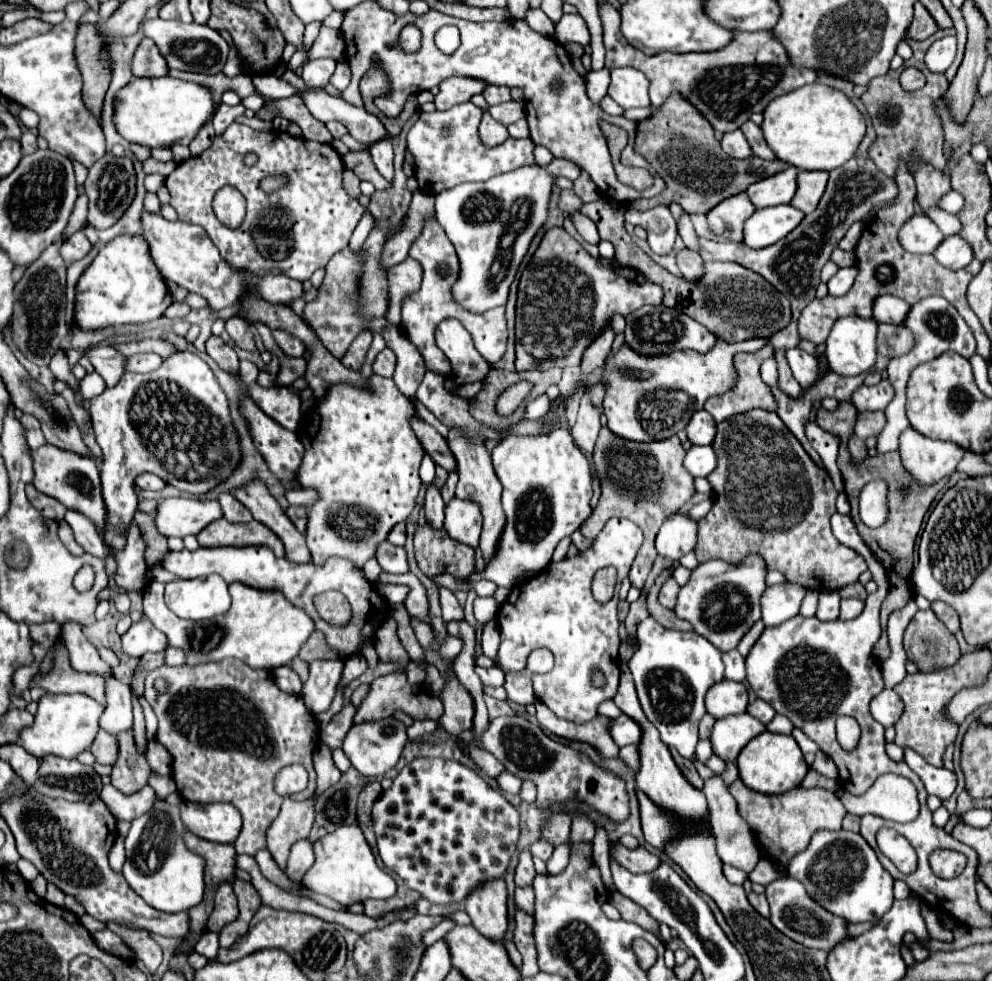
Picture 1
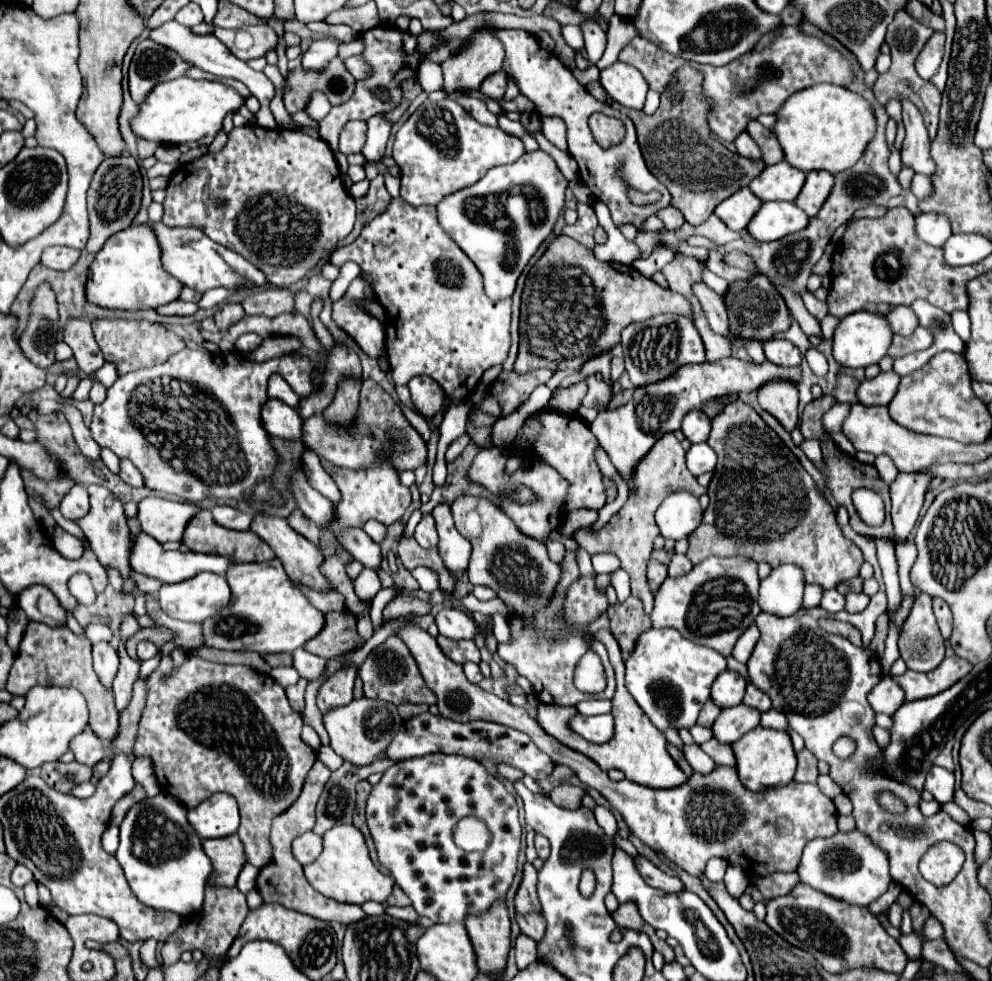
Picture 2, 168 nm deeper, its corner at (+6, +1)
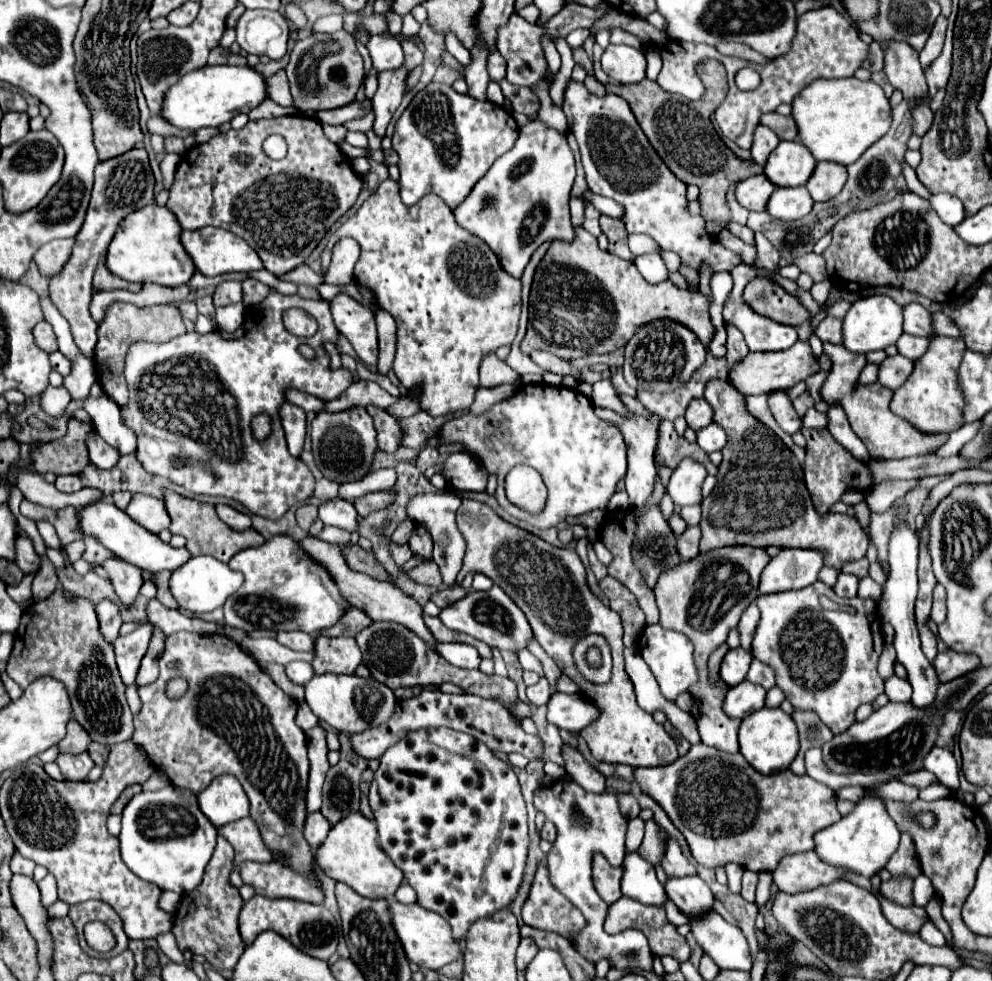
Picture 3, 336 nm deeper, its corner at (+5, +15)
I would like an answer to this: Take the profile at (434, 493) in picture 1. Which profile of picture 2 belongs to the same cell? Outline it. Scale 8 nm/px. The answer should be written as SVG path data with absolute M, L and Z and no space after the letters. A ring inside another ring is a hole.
M424 514L420 524L416 526L414 530L414 538L418 540L420 546L424 548L430 548L430 546L436 546L438 544L438 534L436 534L436 528L434 528L434 518L432 514Z

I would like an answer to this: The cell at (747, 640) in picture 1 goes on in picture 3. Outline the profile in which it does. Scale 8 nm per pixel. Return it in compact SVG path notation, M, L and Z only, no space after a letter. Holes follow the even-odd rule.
M753 602L753 604L747 606L747 610L743 612L741 622L739 622L739 630L741 630L741 646L743 646L745 650L751 650L751 640L753 640L757 622L759 622L759 608L757 608L757 604Z

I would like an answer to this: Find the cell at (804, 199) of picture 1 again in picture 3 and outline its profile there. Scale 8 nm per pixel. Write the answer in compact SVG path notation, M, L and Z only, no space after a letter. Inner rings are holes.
M819 162L817 172L813 172L813 176L805 186L815 202L827 202L833 196L837 196L837 192L841 192L845 180L847 180L845 166L835 162Z

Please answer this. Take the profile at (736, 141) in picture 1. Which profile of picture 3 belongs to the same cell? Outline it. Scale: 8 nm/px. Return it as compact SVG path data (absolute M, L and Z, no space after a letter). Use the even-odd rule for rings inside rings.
M757 126L753 148L751 148L751 158L757 160L759 166L765 166L769 154L777 148L777 144L779 144L779 138L773 130L769 130L765 126Z

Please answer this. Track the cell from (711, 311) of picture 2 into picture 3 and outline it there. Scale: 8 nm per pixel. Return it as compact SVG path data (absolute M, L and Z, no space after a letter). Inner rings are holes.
M727 326L727 372L737 362L741 362L747 354L749 354L749 348L747 348L741 332L737 332L733 326Z

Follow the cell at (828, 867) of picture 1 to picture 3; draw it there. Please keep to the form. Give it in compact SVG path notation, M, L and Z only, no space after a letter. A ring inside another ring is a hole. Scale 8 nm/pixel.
M861 798L853 812L843 816L837 824L815 834L815 850L817 854L833 866L851 868L857 874L871 878L879 870L885 868L887 860L899 846L899 830L891 816L887 816L885 804L881 798Z

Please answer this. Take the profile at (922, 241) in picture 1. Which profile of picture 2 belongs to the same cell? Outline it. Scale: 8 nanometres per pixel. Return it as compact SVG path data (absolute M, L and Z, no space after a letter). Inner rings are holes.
M918 214L916 216L916 236L932 246L942 246L952 234L948 218L942 214Z

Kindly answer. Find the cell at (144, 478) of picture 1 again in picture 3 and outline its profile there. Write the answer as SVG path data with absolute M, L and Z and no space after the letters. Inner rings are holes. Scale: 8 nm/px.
M89 396L83 404L83 410L91 416L97 434L101 434L101 438L107 440L107 444L111 444L119 454L135 452L135 432L123 422L119 406L111 404L107 396Z

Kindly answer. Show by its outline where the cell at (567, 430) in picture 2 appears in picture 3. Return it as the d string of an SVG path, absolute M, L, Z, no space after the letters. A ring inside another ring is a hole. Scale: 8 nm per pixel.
M527 384L515 390L515 394L503 402L497 402L491 406L487 412L475 416L475 414L463 414L457 418L447 420L439 432L439 442L441 444L461 444L463 450L479 460L479 464L489 472L497 474L497 492L495 498L501 508L505 508L511 516L525 520L537 528L551 528L561 522L565 522L567 516L583 516L589 514L591 510L605 508L609 498L615 494L617 482L625 476L627 472L627 446L623 442L623 436L615 424L609 424L601 418L595 416L593 404L587 396L573 388L565 386L549 386L549 384ZM517 464L527 464L533 466L545 480L545 486L549 490L547 498L547 508L539 516L525 514L517 506L513 506L507 496L505 496L505 476L507 472L517 466Z

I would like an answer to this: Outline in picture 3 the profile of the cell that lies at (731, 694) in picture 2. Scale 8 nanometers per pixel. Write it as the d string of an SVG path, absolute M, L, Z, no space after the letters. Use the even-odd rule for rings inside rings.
M741 646L729 650L723 658L723 664L721 664L721 678L725 680L725 684L737 686L739 682L743 682L751 660L753 660L751 652L745 652Z

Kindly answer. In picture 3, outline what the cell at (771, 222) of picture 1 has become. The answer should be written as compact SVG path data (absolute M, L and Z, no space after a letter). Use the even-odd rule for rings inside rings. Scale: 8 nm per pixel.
M805 186L777 188L767 204L767 212L777 220L799 220L813 208L811 194Z

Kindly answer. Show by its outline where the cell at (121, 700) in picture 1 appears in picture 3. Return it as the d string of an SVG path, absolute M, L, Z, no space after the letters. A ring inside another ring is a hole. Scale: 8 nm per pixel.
M105 598L97 604L97 616L101 622L101 634L105 636L107 642L115 642L115 638L119 636L119 626L121 626L121 614L119 614L119 606Z

